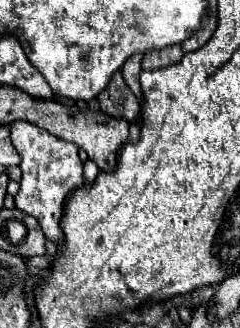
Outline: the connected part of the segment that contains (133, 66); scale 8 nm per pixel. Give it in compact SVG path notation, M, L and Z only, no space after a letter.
M133 55L127 59L127 63L123 65L121 73L123 73L123 79L125 83L129 85L129 89L135 93L135 97L143 103L143 91L141 91L141 85L139 85L139 73L141 73L141 57L143 55Z

